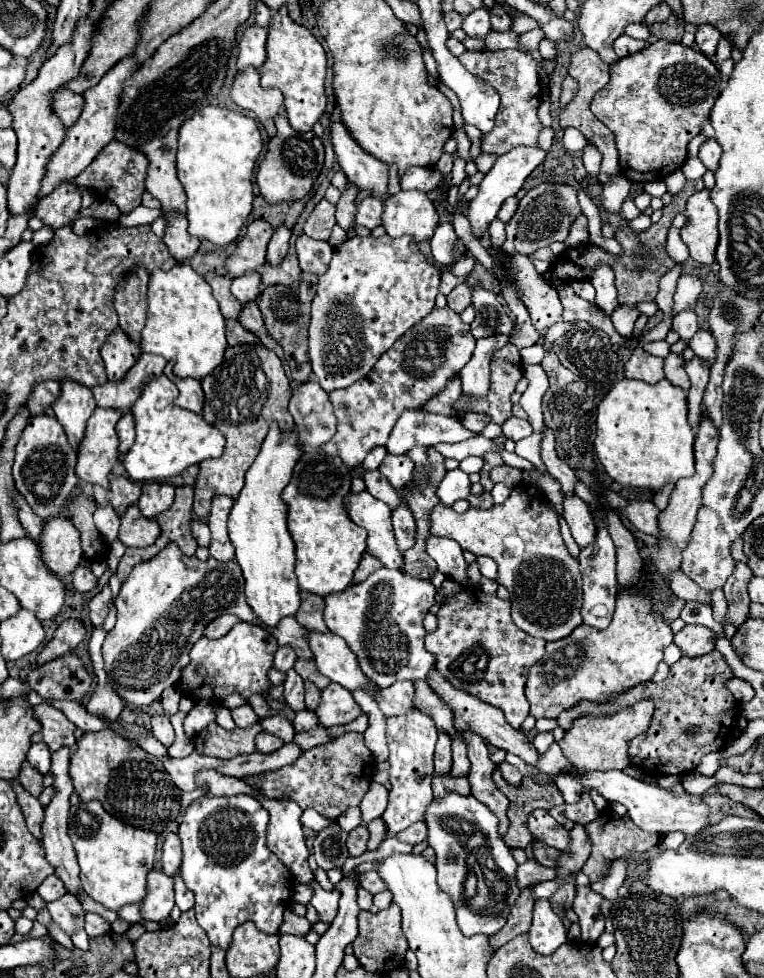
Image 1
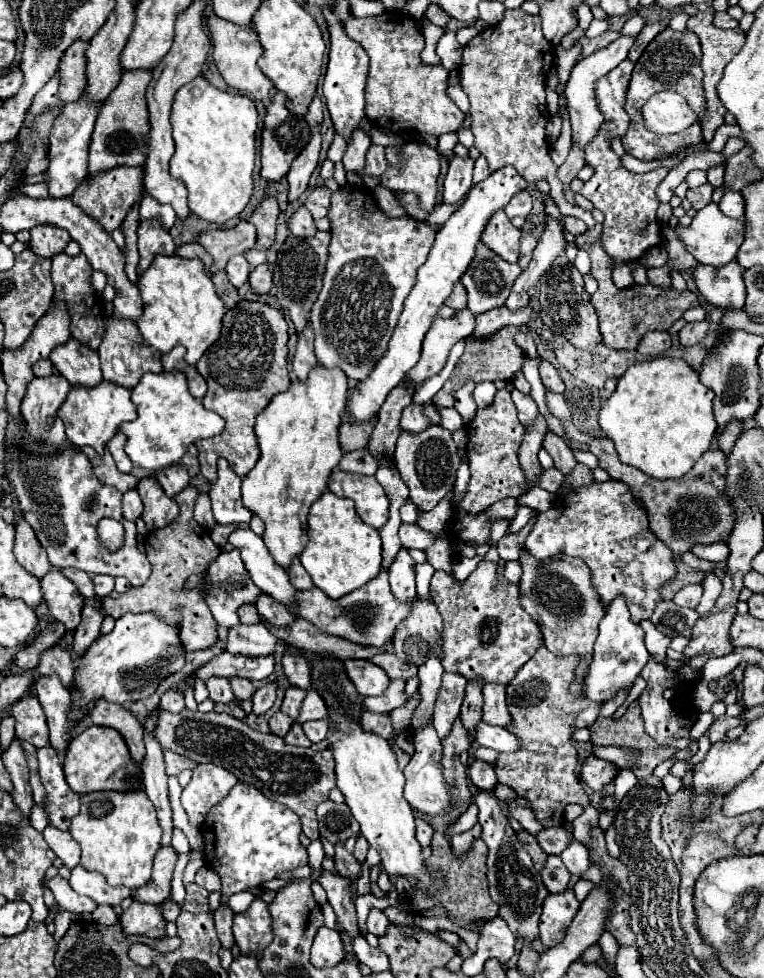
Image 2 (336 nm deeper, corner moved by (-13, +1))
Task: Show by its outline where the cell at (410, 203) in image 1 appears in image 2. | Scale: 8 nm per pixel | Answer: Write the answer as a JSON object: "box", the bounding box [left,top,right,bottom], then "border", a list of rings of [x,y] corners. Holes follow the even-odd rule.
{"box":[382,142,440,212],"border":[[[406,142],[402,148],[396,146],[388,146],[386,148],[386,160],[388,160],[388,168],[382,176],[382,184],[390,190],[404,190],[404,192],[416,192],[420,196],[420,206],[426,212],[432,212],[434,204],[436,204],[436,180],[438,180],[438,172],[440,172],[440,158],[438,152],[422,142]]]}

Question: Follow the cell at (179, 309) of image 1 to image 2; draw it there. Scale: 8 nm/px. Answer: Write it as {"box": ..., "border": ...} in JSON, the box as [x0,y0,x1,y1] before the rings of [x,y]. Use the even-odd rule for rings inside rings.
{"box":[134,256,226,364],"border":[[[154,256],[152,264],[138,276],[138,288],[142,296],[142,316],[134,324],[138,326],[142,340],[162,354],[180,344],[186,348],[184,360],[196,364],[206,348],[218,340],[222,316],[226,312],[200,258]]]}

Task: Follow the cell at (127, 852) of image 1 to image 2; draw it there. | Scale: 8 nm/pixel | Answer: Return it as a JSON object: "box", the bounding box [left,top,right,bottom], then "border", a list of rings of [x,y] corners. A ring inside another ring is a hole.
{"box":[68,792,162,888],"border":[[[90,792],[80,798],[80,814],[70,820],[68,832],[82,848],[82,866],[100,872],[112,886],[140,888],[150,880],[152,860],[160,848],[162,828],[146,794],[140,792]]]}

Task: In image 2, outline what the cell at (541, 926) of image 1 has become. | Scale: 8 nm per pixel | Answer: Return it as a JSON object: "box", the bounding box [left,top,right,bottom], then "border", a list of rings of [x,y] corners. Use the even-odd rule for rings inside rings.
{"box":[540,888,580,948],"border":[[[572,888],[546,896],[540,916],[540,940],[546,948],[556,946],[564,938],[564,932],[570,926],[578,908],[580,902],[576,900]]]}

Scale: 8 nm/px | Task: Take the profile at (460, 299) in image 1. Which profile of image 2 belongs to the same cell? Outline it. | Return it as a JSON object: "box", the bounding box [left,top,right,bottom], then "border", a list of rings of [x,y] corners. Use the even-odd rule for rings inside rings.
{"box":[444,282,466,310],"border":[[[458,282],[458,284],[454,286],[452,294],[446,298],[444,304],[448,304],[448,306],[454,308],[454,310],[462,310],[462,308],[466,308],[466,288],[462,286],[462,282]]]}

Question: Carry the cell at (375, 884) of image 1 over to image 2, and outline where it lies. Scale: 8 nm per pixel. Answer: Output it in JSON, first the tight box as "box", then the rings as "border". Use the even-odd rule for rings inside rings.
{"box":[334,842,360,880],"border":[[[344,842],[334,844],[334,864],[336,864],[336,870],[342,876],[350,876],[350,880],[356,880],[360,876],[360,864],[354,860],[352,852],[344,848]]]}

